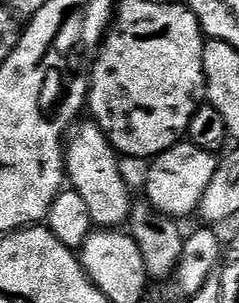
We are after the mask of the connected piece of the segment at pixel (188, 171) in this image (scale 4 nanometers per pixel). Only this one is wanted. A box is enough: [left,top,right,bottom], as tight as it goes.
[144,142,218,218]

